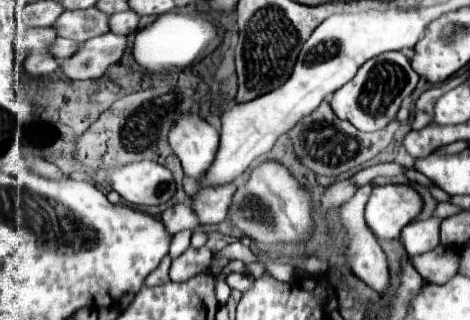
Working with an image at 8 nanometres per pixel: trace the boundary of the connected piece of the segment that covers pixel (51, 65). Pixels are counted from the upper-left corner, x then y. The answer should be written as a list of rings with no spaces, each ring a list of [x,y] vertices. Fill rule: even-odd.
[[[35,52],[23,60],[23,68],[29,76],[45,76],[59,68],[59,60],[47,52]]]

